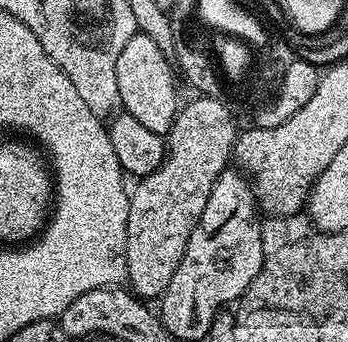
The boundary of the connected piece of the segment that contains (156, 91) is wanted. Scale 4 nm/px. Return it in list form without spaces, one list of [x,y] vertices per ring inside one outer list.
[[[138,33],[134,37],[130,37],[130,41],[126,41],[125,47],[122,48],[122,54],[118,56],[118,69],[116,72],[118,73],[120,107],[128,111],[130,117],[134,117],[134,121],[141,123],[145,129],[167,136],[168,130],[171,129],[172,123],[176,119],[178,110],[178,102],[176,103],[176,79],[178,83],[178,77],[174,72],[173,62],[163,55],[162,50],[158,49],[158,45],[154,45],[154,41],[150,37]]]

